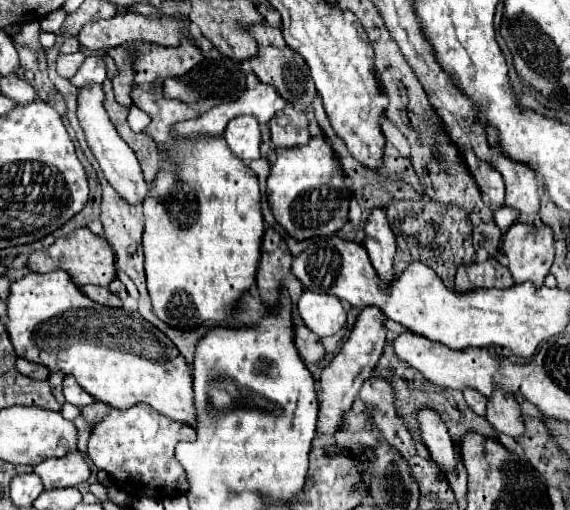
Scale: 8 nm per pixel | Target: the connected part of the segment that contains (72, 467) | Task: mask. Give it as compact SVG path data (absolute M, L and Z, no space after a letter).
M78 450L66 454L64 458L52 458L40 462L38 466L34 466L34 472L42 478L46 490L78 486L86 482L90 476L90 468Z

